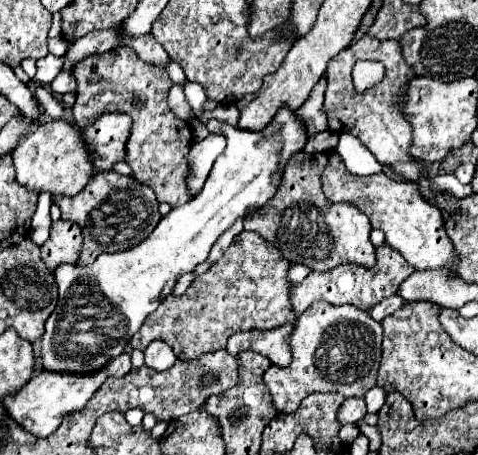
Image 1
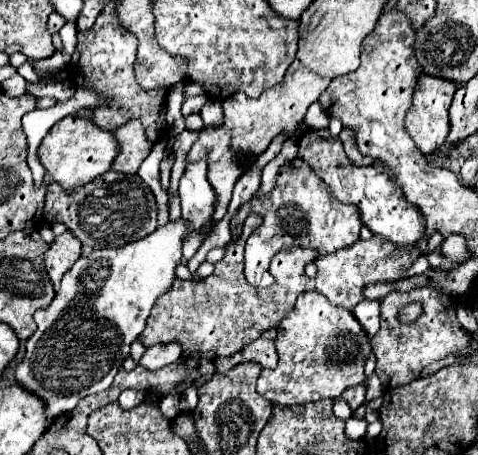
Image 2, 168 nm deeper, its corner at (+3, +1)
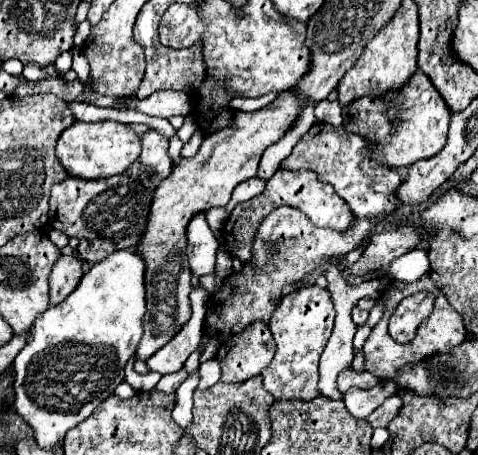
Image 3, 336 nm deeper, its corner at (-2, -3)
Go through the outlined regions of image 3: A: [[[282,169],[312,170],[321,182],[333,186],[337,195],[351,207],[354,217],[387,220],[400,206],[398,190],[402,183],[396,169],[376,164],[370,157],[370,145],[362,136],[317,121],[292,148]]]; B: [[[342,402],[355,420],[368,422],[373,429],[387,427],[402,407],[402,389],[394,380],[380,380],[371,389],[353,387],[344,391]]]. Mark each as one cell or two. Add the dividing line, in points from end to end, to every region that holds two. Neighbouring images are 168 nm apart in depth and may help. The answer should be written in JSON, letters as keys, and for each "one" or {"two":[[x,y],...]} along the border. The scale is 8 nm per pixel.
{"A":"one","B":{"two":[[400,396],[396,394],[385,399],[366,418],[366,421]]}}

